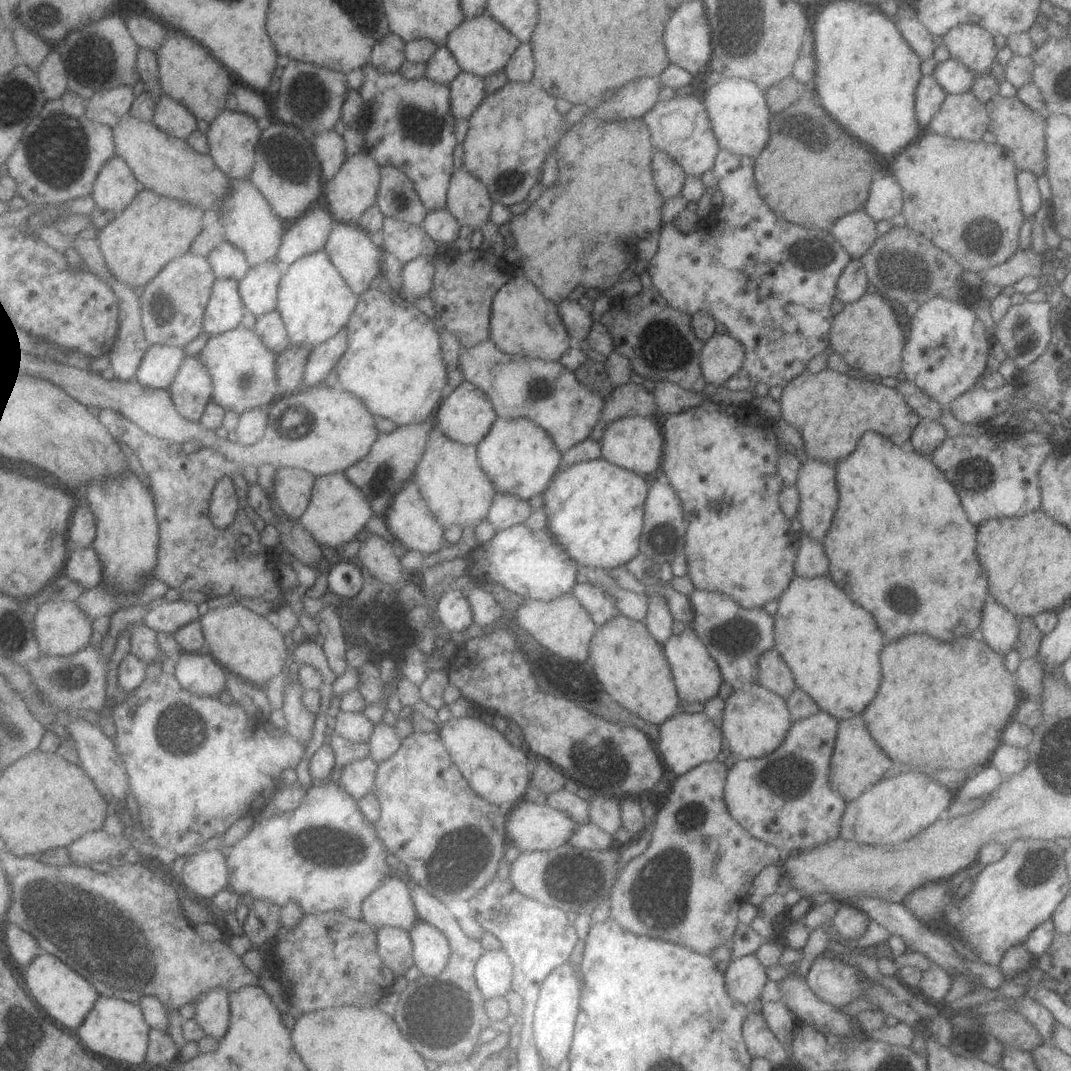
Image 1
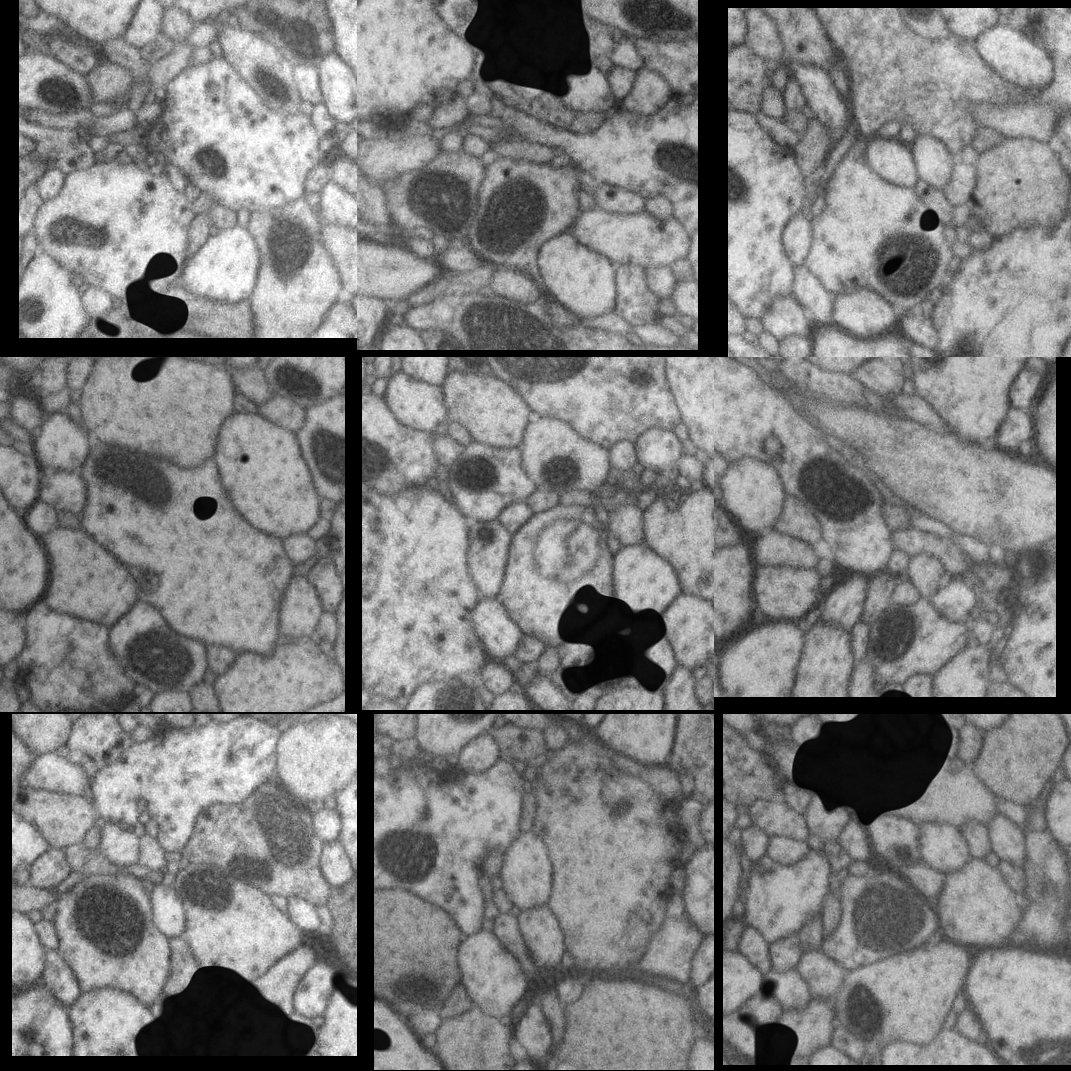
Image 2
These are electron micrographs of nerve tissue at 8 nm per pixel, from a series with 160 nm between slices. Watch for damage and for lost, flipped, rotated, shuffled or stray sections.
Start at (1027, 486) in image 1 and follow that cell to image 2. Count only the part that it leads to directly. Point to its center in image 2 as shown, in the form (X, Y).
(151, 654)

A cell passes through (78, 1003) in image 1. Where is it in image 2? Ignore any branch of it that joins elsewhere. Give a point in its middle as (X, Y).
(1010, 54)

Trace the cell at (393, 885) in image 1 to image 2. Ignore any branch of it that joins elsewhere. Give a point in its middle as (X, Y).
(651, 91)

